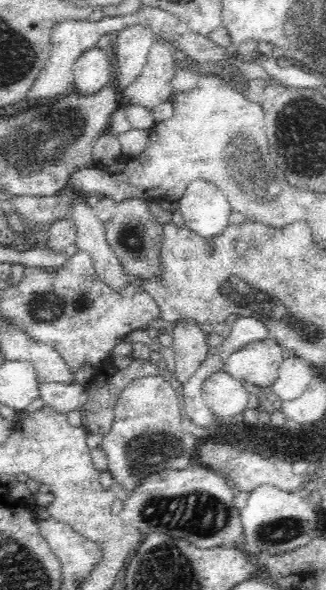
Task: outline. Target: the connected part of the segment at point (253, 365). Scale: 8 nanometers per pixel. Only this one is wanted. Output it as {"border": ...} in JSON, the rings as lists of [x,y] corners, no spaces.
{"border":[[[274,338],[256,340],[246,344],[242,350],[232,352],[222,372],[266,394],[270,384],[278,380],[284,358],[286,350]]]}

